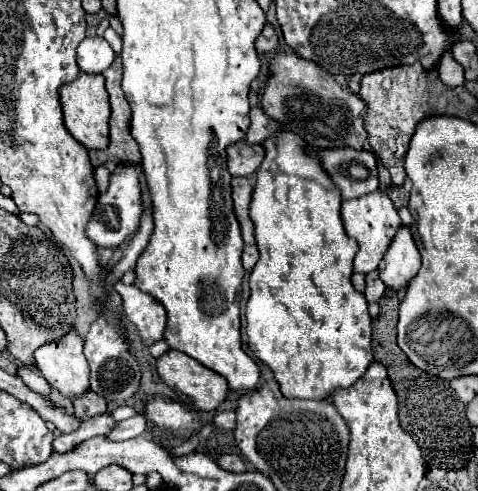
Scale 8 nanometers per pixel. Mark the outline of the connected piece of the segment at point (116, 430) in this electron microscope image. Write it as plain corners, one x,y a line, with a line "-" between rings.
135,414
133,418
127,418
127,420
123,420
123,422
117,422
107,434
105,434
105,438
107,440
129,440
129,438
135,438
135,436
139,436
139,434
143,434
143,430
145,430
145,420
143,420
143,416
141,414

